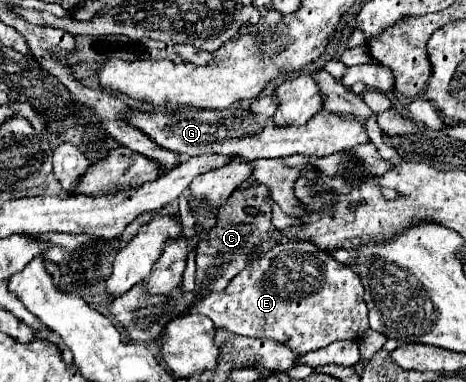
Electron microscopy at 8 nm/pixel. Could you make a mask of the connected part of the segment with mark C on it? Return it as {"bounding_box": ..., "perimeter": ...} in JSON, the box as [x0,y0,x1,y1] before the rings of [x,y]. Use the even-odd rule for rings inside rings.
{"bounding_box":[196,186,276,294],"perimeter":[[[266,186],[238,188],[232,196],[216,210],[216,224],[208,230],[208,236],[196,246],[196,288],[210,294],[212,290],[222,290],[228,282],[248,266],[248,252],[256,248],[260,240],[276,232],[270,222],[272,198]]]}

